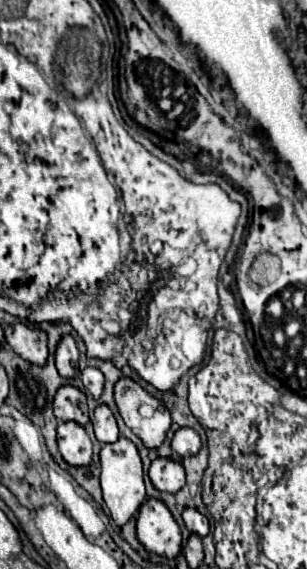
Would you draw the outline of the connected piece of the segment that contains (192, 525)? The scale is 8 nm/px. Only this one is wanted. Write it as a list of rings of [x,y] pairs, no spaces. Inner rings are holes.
[[[184,509],[182,519],[184,519],[188,531],[192,531],[192,533],[196,533],[200,537],[206,537],[208,535],[208,531],[210,531],[208,519],[202,513],[198,513],[196,509]]]

